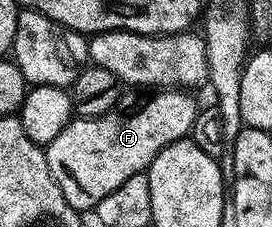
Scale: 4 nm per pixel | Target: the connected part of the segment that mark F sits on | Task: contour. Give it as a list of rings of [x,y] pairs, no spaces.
[[[160,89],[149,95],[152,96],[133,111],[113,109],[93,119],[73,118],[72,122],[66,125],[66,129],[62,129],[62,133],[58,133],[58,137],[54,137],[54,141],[47,144],[49,171],[54,181],[58,181],[62,197],[66,197],[66,201],[75,211],[93,210],[98,201],[102,201],[106,193],[114,193],[114,189],[118,189],[118,185],[122,185],[126,177],[147,172],[154,157],[158,157],[158,153],[166,149],[166,145],[185,138],[191,132],[192,122],[198,110],[198,103],[188,96],[191,94],[180,89]]]

